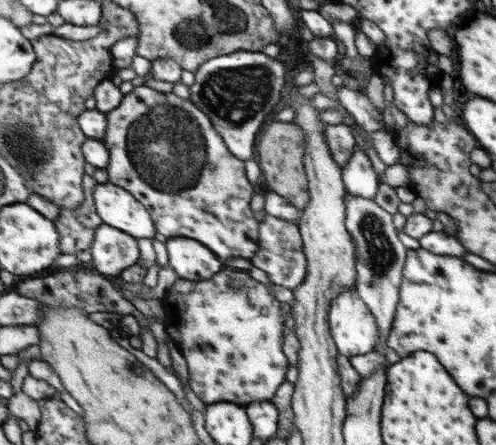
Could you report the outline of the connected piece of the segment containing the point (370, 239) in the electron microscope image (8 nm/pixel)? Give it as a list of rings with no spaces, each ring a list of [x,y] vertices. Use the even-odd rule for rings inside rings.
[[[347,194],[346,207],[346,227],[354,237],[355,248],[358,248],[356,291],[376,316],[381,331],[376,351],[384,355],[387,352],[385,348],[388,346],[388,336],[400,301],[400,288],[404,277],[405,263],[408,259],[408,249],[397,236],[397,230],[393,226],[393,214],[383,210],[375,200]]]

